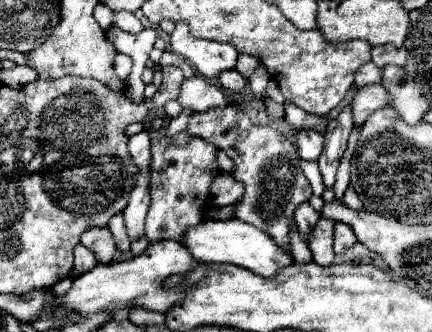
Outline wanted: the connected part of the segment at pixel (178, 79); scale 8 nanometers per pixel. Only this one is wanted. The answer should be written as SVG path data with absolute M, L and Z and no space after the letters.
M166 66L166 68L160 68L160 70L164 74L164 80L162 80L158 92L152 98L156 108L162 108L168 100L176 100L180 96L180 86L182 86L182 80L184 80L182 72L174 66Z

